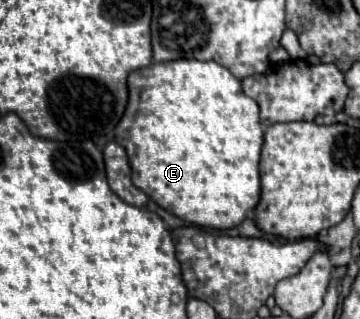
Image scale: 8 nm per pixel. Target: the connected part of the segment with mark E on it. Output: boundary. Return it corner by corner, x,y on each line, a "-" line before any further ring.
178,59
178,61
166,61
166,63
154,63
148,65
144,69
136,69
130,73
128,77
128,89
130,89
130,99
124,111
124,117
120,119
120,123
116,125
116,141
126,149
128,159
130,159
130,167
132,167
132,181
136,183
138,189
142,189
154,203
158,203
162,209
174,213
176,217
206,227
206,229
234,229
238,227
246,215
256,209
258,201
260,201
260,173
258,173
258,165
260,165
260,149
264,143
264,131
260,125
260,111
254,99
250,99
248,95
244,95
242,91
242,83
222,65
214,63
214,61
196,61
196,59

